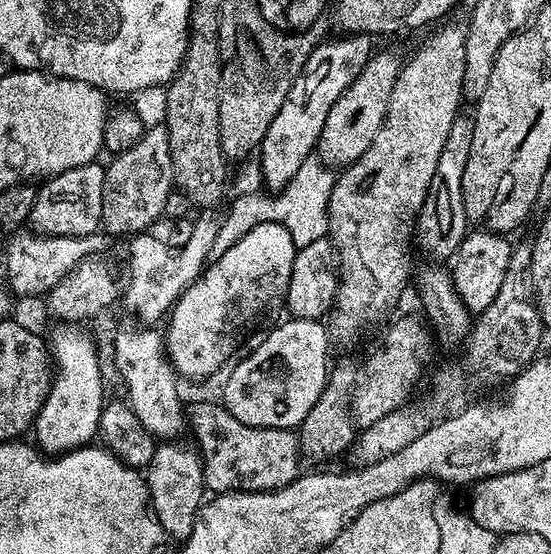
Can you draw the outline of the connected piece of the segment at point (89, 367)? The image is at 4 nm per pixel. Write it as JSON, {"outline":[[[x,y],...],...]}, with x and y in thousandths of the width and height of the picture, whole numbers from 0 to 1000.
{"outline":[[[105,581],[87,603],[87,630],[94,661],[102,673],[91,686],[91,706],[83,711],[80,729],[69,738],[58,771],[60,796],[67,810],[85,823],[120,819],[125,812],[142,812],[149,805],[169,800],[178,791],[181,744],[189,731],[185,718],[185,661],[178,655],[178,632],[154,596],[154,587],[138,581]]]}

